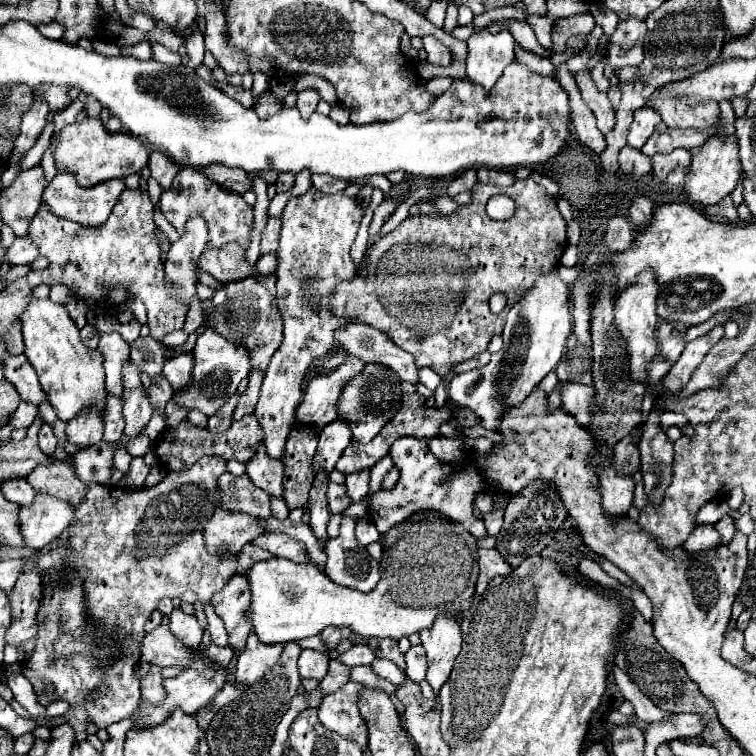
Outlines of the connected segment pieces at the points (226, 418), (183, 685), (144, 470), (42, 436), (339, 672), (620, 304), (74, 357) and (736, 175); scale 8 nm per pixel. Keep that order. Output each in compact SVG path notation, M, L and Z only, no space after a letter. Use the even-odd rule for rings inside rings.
M237 391L233 396L229 397L229 401L225 401L225 405L213 415L209 417L209 429L215 429L215 431L223 431L227 429L227 425L231 425L231 415L233 415L233 409L237 405L239 392Z
M213 665L213 673L213 679L209 679L197 669L185 669L179 677L165 679L163 685L167 685L167 701L163 701L159 709L147 709L143 717L135 717L135 725L157 725L175 707L181 707L187 715L193 715L197 709L211 703L215 695L221 691L221 687L229 681L229 669Z
M135 457L133 461L131 461L131 471L129 471L129 479L131 479L131 483L133 485L137 485L137 487L141 487L143 483L145 483L145 477L149 475L149 467L145 465L145 461L143 461L143 457Z
M43 423L41 429L39 429L39 447L41 447L41 451L43 451L45 455L51 455L51 453L55 451L57 443L59 443L59 441L57 441L57 437L53 435L51 425Z
M331 659L331 661L329 661L329 671L327 671L325 679L319 681L319 687L317 687L317 689L319 689L323 695L327 695L327 693L343 687L347 681L349 681L349 667L343 665L343 663L337 661L337 659Z
M651 269L643 271L637 275L637 281L625 287L617 299L615 299L615 325L619 327L621 335L627 341L629 349L629 361L631 361L631 377L637 381L645 381L645 365L653 361L653 357L659 353L657 341L655 341L655 329L657 329L657 295L659 295L659 285L655 281L655 273Z
M39 299L37 303L29 303L25 307L25 311L19 317L21 321L21 329L23 329L23 343L25 343L25 357L31 361L31 365L35 367L37 375L39 375L39 383L43 387L43 391L49 395L51 405L57 411L57 417L63 421L69 421L71 417L77 417L81 413L85 413L85 407L95 405L99 411L105 405L105 381L103 381L103 357L99 355L99 351L89 349L81 337L79 337L79 327L75 325L75 321L69 317L65 305L61 303L53 303L51 299Z
M711 135L707 139L707 143L701 147L701 151L693 157L691 171L685 181L685 189L695 203L715 205L735 189L735 185L741 179L741 173L743 173L743 167L741 167L741 159L739 159L737 137L735 135L731 135L731 137Z

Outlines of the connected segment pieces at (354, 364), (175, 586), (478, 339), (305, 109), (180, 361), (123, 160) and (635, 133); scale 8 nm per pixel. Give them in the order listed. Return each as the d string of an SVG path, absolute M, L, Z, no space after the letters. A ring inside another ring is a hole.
M345 355L343 365L337 369L331 369L329 373L323 373L321 377L315 377L307 383L303 399L297 409L297 423L309 423L315 425L317 431L321 431L323 425L327 425L331 419L337 419L337 403L343 393L343 387L349 379L359 375L363 371L365 363L357 357Z
M217 455L201 457L197 463L193 463L189 469L181 469L179 473L167 473L161 483L155 487L143 487L137 491L127 491L119 487L99 485L99 483L83 483L79 481L75 467L55 461L51 465L37 465L35 471L27 477L31 487L35 491L45 491L55 497L63 497L71 505L75 505L75 521L69 527L69 543L75 549L75 567L79 569L81 577L85 579L85 591L87 591L87 613L95 623L101 623L99 631L101 635L95 641L103 639L107 635L117 635L117 639L123 641L125 657L119 659L111 673L107 673L107 683L101 685L101 697L95 705L87 708L89 717L93 723L101 729L109 727L115 721L121 721L131 715L131 709L139 703L139 679L133 675L133 667L139 661L139 637L143 637L143 625L149 619L149 615L157 609L159 599L169 597L181 597L185 591L193 591L199 597L199 603L209 603L211 597L221 591L227 581L237 573L237 555L225 553L225 555L211 555L205 547L203 539L203 523L211 517L213 509L221 507L219 487L217 479L227 471L227 461ZM123 627L133 629L133 635L123 631Z
M531 179L515 181L509 187L477 183L473 187L473 201L469 205L463 205L455 213L443 217L407 217L397 229L381 237L379 243L371 245L367 251L367 283L359 275L357 285L339 285L331 297L331 311L339 317L349 317L381 331L389 331L393 343L411 353L419 369L429 367L445 377L453 363L467 361L487 351L491 337L503 331L505 315L511 305L517 301L517 297L523 297L523 293L531 289L535 277L543 273L543 269L551 269L551 265L559 263L565 245L565 219L561 217L555 199L549 197L541 185L533 183ZM497 193L507 193L515 201L515 215L507 221L493 221L485 213L487 199ZM497 291L507 295L507 305L499 315L489 309L489 297Z
M305 89L305 91L301 91L299 99L297 99L297 109L299 109L301 117L303 119L311 117L311 113L315 111L315 107L317 107L319 101L321 101L321 97L319 97L317 89Z
M181 353L165 363L163 375L171 383L175 393L181 393L191 385L191 369L193 369L193 355L191 353Z
M87 117L81 125L73 123L59 133L59 145L55 151L55 165L59 171L75 173L79 185L91 187L109 179L123 179L141 171L149 161L149 149L143 141L129 133L111 133L103 127L99 117Z
M641 107L635 111L633 115L633 123L631 123L631 129L629 129L629 143L633 147L643 147L645 141L651 137L651 133L655 131L655 125L661 121L659 113L655 113L653 109L649 107Z

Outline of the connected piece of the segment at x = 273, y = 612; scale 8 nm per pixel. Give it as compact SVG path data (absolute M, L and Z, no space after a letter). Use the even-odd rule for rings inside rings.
M415 513L415 517L383 535L383 577L371 593L335 585L313 565L287 559L257 561L245 571L251 589L251 605L245 619L253 625L261 643L287 643L319 635L325 627L351 627L361 637L391 637L399 641L421 629L429 629L439 613L461 615L475 591L477 543L461 525L439 513ZM447 587L455 593L447 593ZM443 593L443 597L439 597Z

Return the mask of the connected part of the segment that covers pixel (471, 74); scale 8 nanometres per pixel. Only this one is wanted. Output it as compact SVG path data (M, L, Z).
M481 29L467 39L467 77L471 83L491 89L503 69L513 61L515 39L507 29L499 33Z

